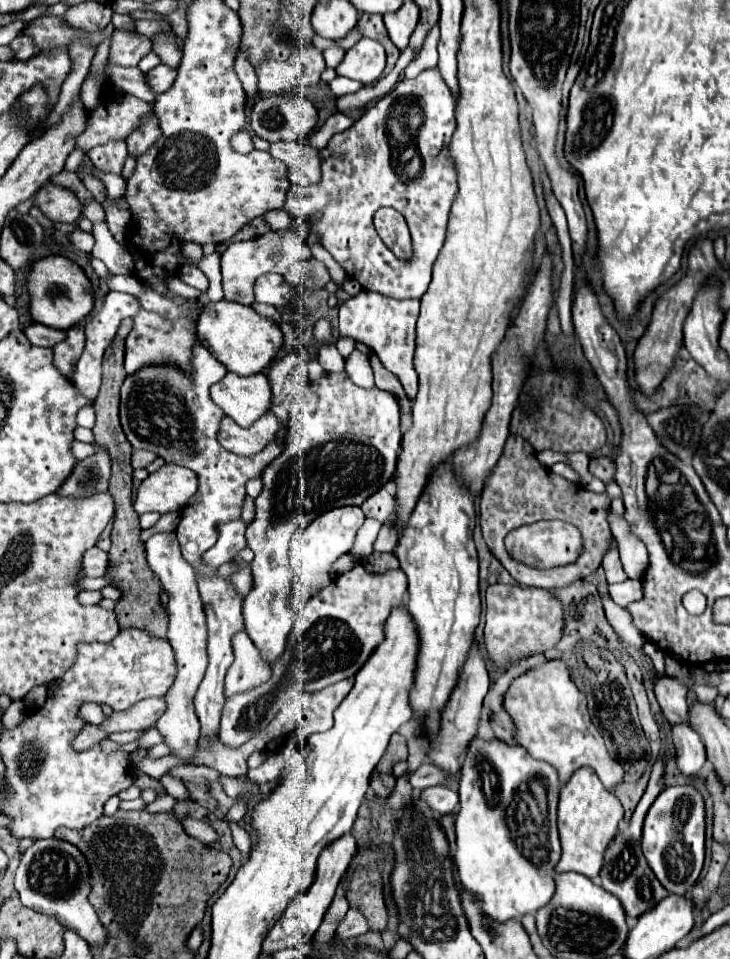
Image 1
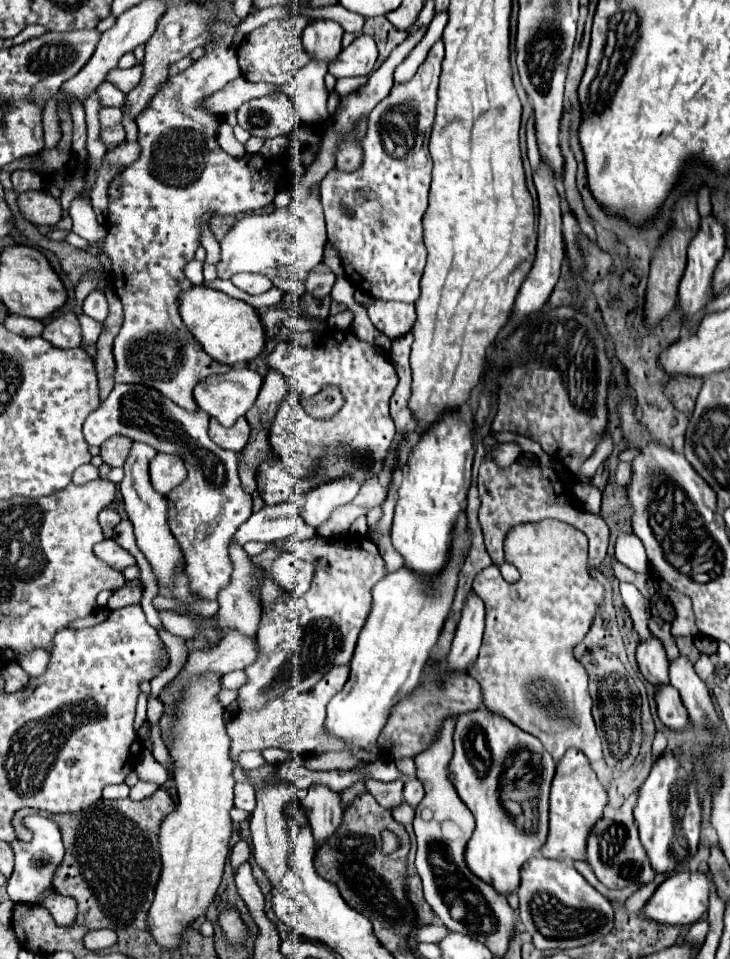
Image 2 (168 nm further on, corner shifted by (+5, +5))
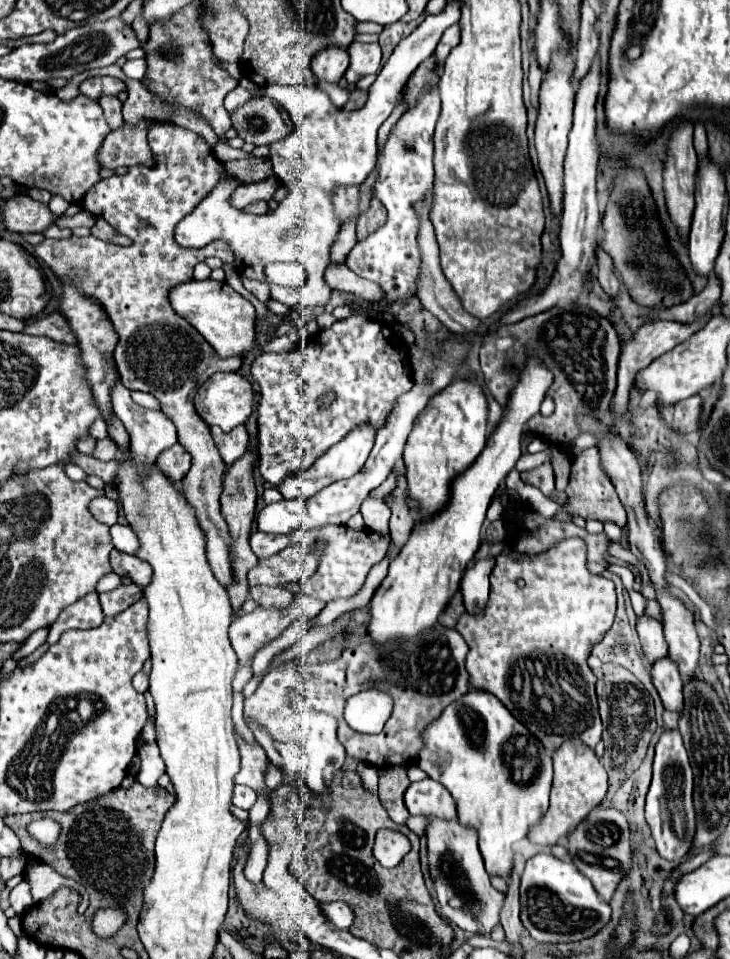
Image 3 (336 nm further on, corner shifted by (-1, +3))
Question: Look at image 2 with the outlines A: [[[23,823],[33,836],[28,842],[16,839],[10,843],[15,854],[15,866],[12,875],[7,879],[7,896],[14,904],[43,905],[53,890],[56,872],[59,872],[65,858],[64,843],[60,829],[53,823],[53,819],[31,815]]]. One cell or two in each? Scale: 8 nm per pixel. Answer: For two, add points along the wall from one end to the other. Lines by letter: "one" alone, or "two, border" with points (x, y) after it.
A: one

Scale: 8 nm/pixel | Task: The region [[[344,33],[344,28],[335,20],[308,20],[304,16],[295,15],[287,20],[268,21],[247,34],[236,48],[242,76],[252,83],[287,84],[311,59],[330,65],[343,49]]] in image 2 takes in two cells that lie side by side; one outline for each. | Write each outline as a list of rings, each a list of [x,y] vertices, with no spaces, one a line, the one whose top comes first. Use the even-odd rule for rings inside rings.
[[[299,15],[287,20],[271,20],[247,34],[236,48],[243,78],[252,83],[270,82],[284,85],[290,82],[296,73],[311,61],[303,44],[303,32],[309,21]]]
[[[310,20],[303,32],[303,44],[311,59],[333,62],[342,51],[344,28],[335,20]]]

